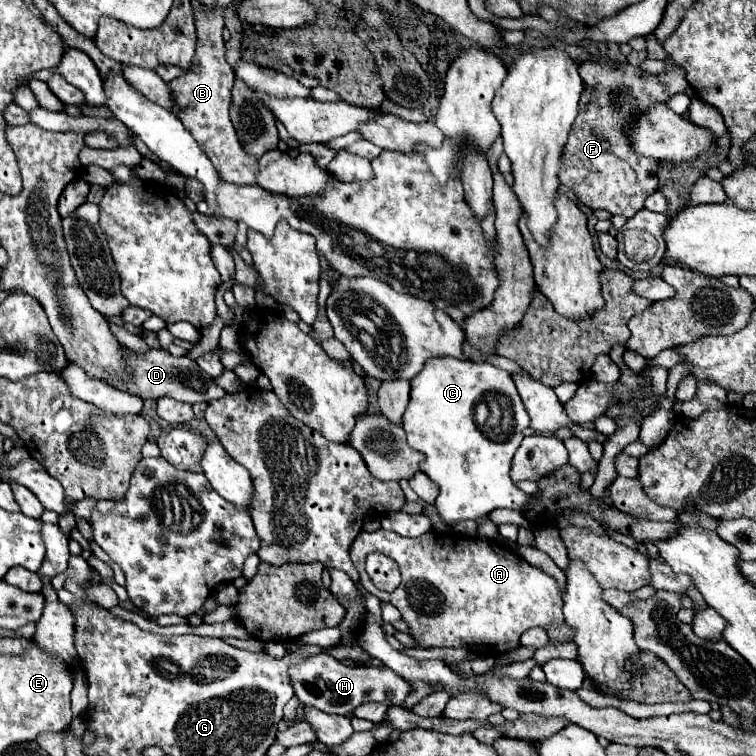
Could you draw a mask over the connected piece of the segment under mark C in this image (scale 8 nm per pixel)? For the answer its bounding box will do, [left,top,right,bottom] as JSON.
[402,358,530,526]

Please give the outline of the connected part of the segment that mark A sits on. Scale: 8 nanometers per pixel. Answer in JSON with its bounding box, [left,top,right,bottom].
[350,530,572,654]

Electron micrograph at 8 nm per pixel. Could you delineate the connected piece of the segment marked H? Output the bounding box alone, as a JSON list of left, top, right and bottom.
[290,654,414,714]

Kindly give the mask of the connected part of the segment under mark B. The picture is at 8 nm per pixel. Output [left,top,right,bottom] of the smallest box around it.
[170,2,258,184]

